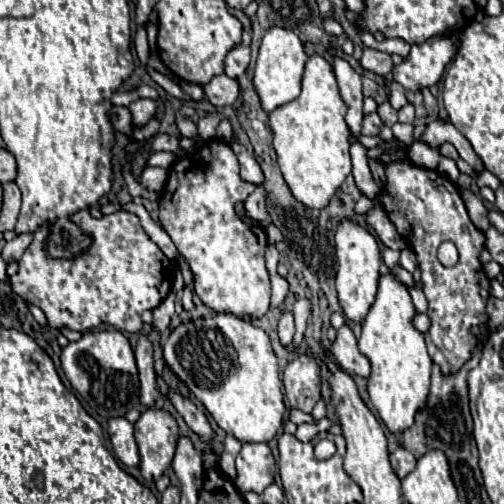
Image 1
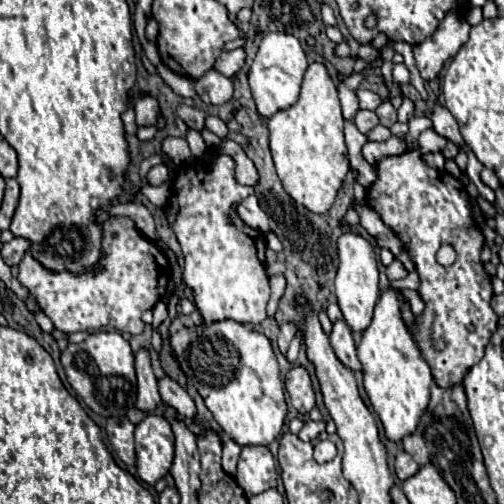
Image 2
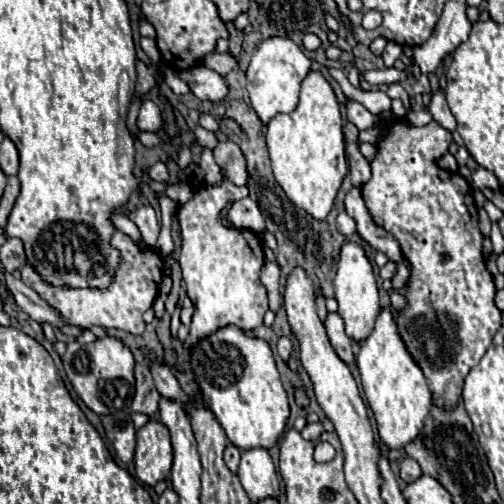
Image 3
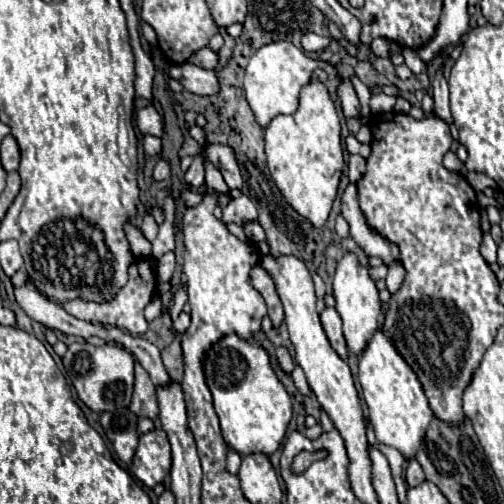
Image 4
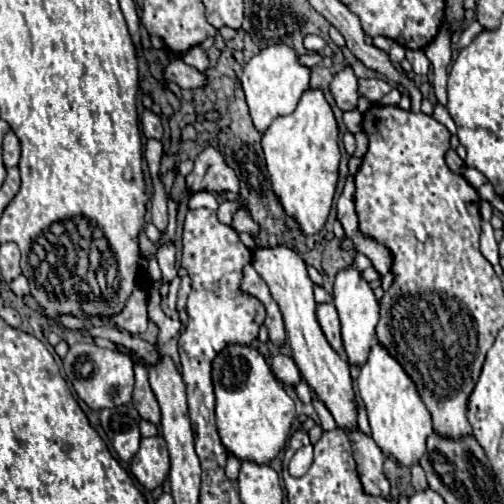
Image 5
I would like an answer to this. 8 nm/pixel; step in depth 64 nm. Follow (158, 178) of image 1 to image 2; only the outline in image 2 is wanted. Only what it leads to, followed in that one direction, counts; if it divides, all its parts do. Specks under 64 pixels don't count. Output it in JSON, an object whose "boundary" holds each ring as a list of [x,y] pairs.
{"boundary":[[[164,164],[152,166],[150,172],[146,174],[146,180],[148,180],[148,184],[152,184],[152,186],[162,186],[166,180],[170,180],[168,166],[164,166]]]}

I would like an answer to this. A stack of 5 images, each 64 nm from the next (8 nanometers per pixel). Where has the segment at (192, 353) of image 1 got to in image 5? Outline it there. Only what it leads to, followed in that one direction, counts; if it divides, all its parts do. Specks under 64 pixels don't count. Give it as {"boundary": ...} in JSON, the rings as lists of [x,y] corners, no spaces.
{"boundary":[[[228,344],[212,362],[212,382],[216,394],[216,424],[222,444],[238,460],[268,464],[284,448],[296,412],[292,398],[272,374],[266,358],[252,346]]]}

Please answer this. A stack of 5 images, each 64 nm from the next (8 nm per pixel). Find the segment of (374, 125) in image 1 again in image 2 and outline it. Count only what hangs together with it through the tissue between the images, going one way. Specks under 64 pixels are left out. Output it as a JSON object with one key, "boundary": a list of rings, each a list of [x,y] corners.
{"boundary":[[[360,110],[360,112],[356,114],[354,124],[356,124],[356,128],[358,128],[362,134],[368,134],[368,132],[370,132],[374,126],[378,126],[378,124],[380,124],[380,120],[378,120],[378,116],[376,116],[374,112]]]}

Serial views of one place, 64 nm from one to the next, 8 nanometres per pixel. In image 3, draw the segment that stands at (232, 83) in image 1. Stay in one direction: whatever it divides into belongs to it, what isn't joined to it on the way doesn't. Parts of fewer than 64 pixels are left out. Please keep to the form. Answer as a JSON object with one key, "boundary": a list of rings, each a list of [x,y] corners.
{"boundary":[[[202,64],[194,66],[190,70],[178,72],[178,76],[190,86],[192,94],[198,96],[200,100],[220,102],[220,100],[224,100],[224,96],[228,96],[226,80],[218,72],[202,66]]]}

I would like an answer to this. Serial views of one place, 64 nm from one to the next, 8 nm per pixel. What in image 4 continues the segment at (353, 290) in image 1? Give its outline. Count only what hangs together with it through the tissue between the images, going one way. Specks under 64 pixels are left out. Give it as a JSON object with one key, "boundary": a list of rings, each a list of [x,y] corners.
{"boundary":[[[346,252],[336,266],[334,298],[336,298],[336,310],[344,322],[344,338],[346,338],[348,350],[354,354],[360,354],[366,348],[372,334],[376,332],[376,328],[382,320],[382,310],[380,310],[378,288],[376,288],[374,280],[370,278],[370,270],[368,270],[368,266],[362,266],[358,262],[354,252]]]}

